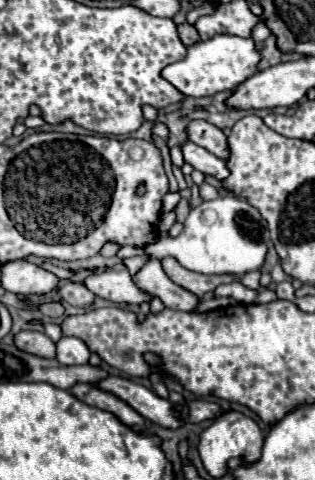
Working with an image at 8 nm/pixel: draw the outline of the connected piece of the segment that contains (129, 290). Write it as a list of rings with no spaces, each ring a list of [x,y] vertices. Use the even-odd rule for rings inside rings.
[[[108,269],[98,275],[88,275],[84,279],[84,285],[96,295],[110,299],[114,303],[126,303],[126,305],[140,305],[142,301],[150,301],[152,297],[136,287],[136,283],[130,279],[128,271],[116,271]]]

